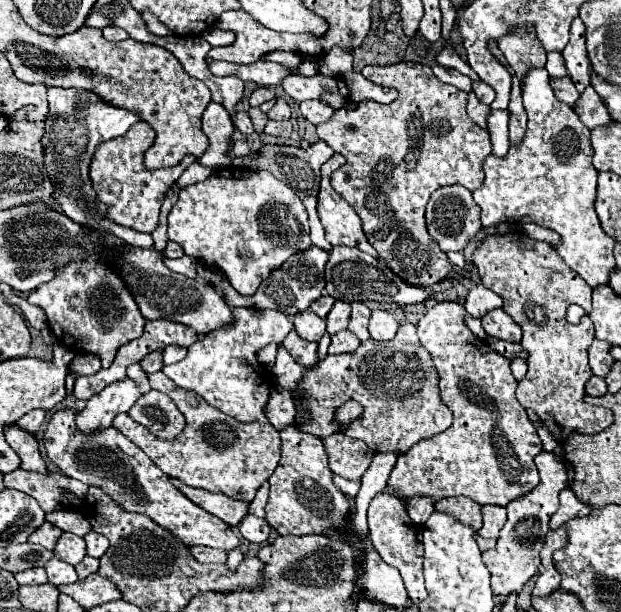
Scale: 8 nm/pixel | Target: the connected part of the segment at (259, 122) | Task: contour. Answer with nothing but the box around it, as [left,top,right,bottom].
[248,108,268,132]

